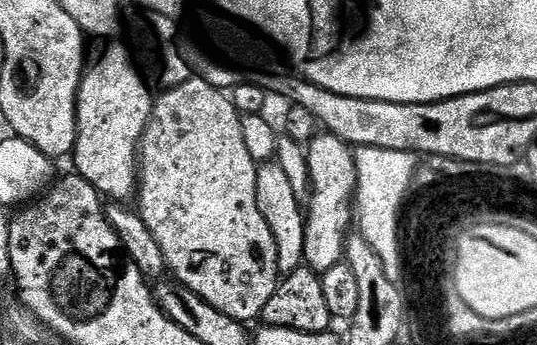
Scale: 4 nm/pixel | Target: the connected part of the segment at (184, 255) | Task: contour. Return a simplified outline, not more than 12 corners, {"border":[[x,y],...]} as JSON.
{"border":[[162,90],[136,209],[169,273],[250,324],[276,292],[227,91]]}

